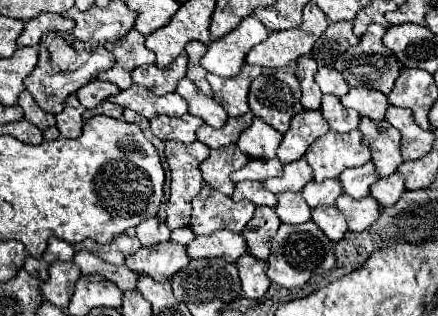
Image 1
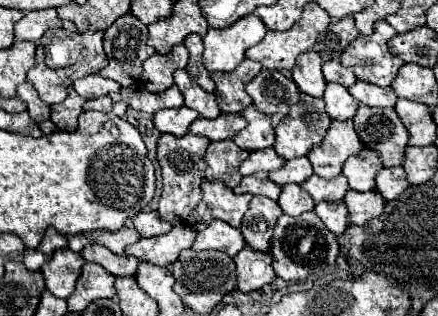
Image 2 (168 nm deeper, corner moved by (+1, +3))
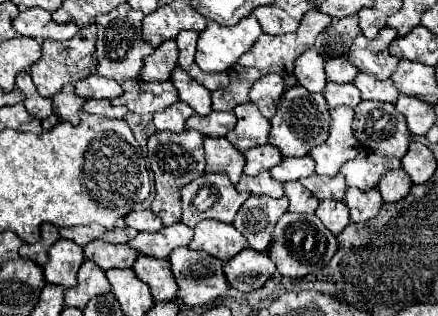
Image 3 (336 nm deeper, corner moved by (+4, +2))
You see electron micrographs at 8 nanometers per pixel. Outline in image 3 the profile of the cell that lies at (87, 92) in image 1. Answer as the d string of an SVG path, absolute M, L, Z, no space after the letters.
M91 74L87 76L85 80L77 82L75 84L75 92L81 96L81 98L115 98L115 96L121 96L121 86L113 80L105 80L97 74Z

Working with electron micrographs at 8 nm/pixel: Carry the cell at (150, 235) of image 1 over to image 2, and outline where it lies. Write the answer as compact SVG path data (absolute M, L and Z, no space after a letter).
M140 211L138 215L132 217L132 225L142 237L158 237L172 229L168 221L160 219L158 211Z

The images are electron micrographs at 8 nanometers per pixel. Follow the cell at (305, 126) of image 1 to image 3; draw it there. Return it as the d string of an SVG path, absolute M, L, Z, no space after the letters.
M301 86L287 88L281 96L277 114L271 118L269 144L279 148L279 152L289 156L305 156L313 146L319 146L329 136L329 106L325 104L323 94L309 94Z

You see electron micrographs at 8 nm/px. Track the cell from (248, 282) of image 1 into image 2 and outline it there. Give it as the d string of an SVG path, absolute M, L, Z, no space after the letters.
M246 247L234 257L234 263L236 263L236 275L238 275L238 289L244 293L256 291L276 277L272 269L270 253L252 251L250 247Z

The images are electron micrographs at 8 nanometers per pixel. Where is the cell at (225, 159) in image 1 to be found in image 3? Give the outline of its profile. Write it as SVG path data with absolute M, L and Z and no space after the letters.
M205 138L205 172L223 172L233 184L243 174L245 158L227 138Z

